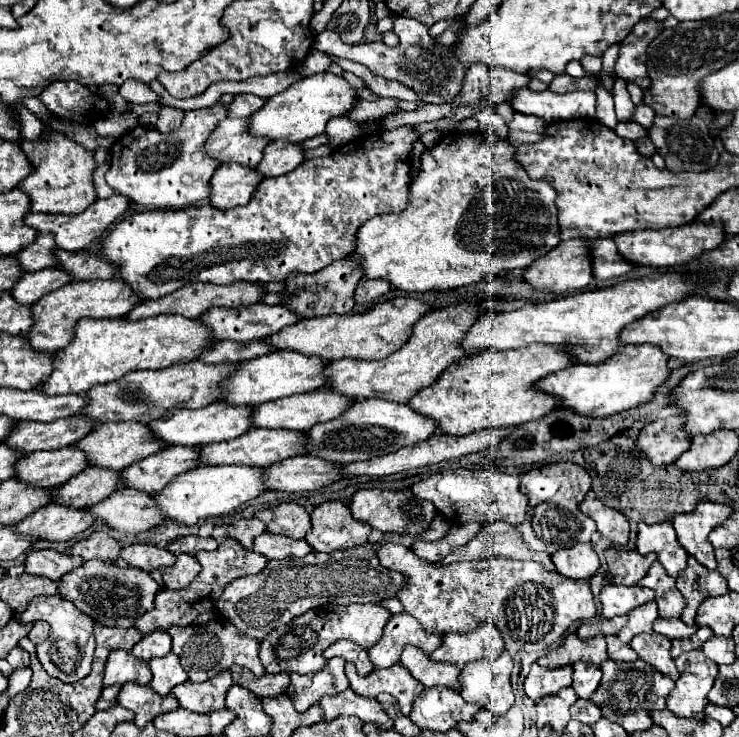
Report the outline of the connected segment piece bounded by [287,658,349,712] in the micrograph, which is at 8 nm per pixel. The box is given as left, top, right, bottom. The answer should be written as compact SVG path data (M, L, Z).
M331 658L325 668L317 674L291 674L291 684L287 696L293 700L299 712L305 712L309 706L317 704L323 696L335 696L349 688L349 680L343 670L343 658Z

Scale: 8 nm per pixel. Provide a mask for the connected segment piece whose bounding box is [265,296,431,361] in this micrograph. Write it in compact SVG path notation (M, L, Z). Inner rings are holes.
M397 296L387 302L379 302L365 312L351 312L351 314L331 314L323 318L305 318L297 324L283 328L281 332L265 338L267 344L279 350L295 350L301 354L317 354L325 360L334 361L341 358L361 358L361 360L381 360L391 352L399 350L407 336L411 336L411 326L419 320L431 306L423 300L411 296ZM347 352L347 354L337 354Z

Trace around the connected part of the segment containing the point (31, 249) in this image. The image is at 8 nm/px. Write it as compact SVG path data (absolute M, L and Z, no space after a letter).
M39 234L33 244L17 254L17 258L23 272L35 272L59 264L59 260L55 260L55 250L55 240L51 240L49 234Z

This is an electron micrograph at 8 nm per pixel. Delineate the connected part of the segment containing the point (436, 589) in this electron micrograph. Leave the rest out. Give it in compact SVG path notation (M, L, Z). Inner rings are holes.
M383 544L377 550L377 556L381 564L389 570L401 572L407 582L401 586L397 598L401 600L405 612L409 612L413 618L419 620L427 632L469 632L471 628L491 622L495 628L499 628L505 650L525 650L525 652L537 652L545 650L549 644L557 642L565 634L565 630L575 620L589 620L595 616L597 606L589 588L587 580L569 580L563 578L557 572L545 570L539 562L521 562L501 556L491 556L477 562L455 562L449 566L435 566L431 562L421 560L415 556L409 548L401 544Z

